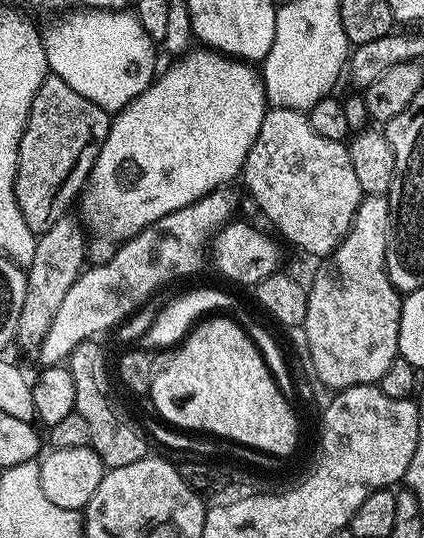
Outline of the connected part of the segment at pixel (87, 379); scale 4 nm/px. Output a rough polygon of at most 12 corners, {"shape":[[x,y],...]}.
{"shape":[[97,341],[67,360],[75,411],[106,468],[150,454],[150,440],[117,415]]}

